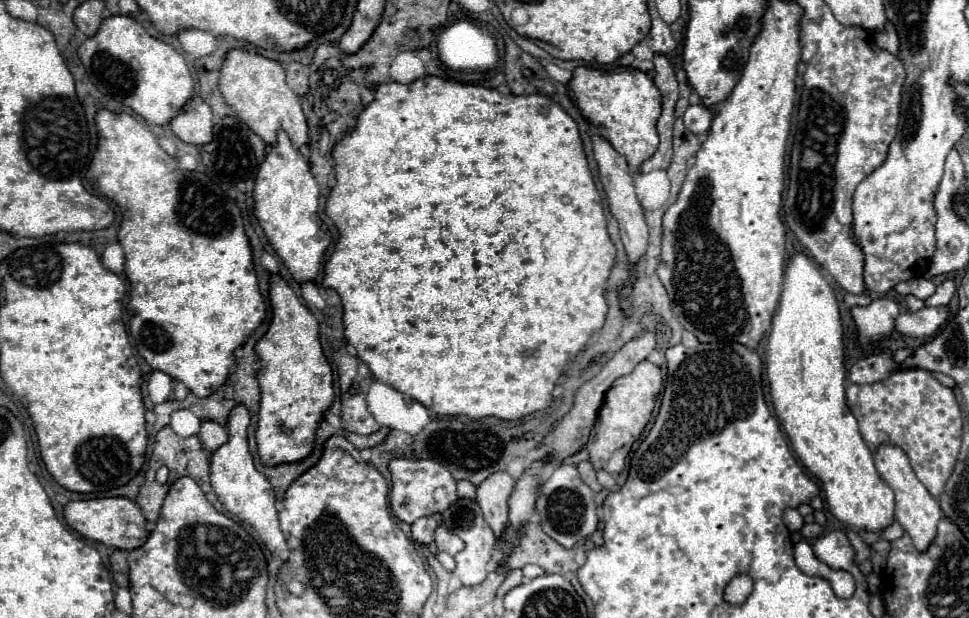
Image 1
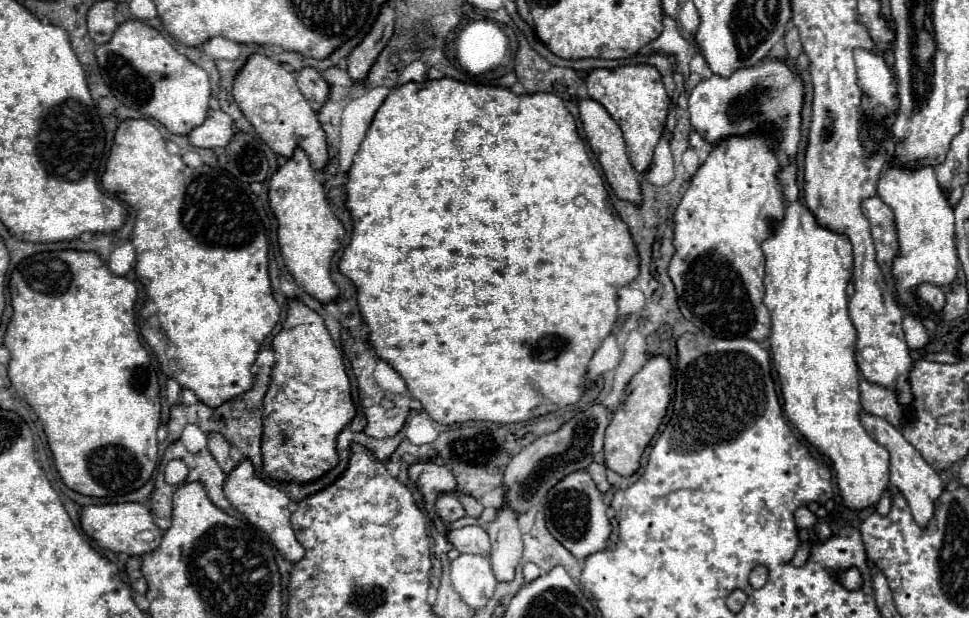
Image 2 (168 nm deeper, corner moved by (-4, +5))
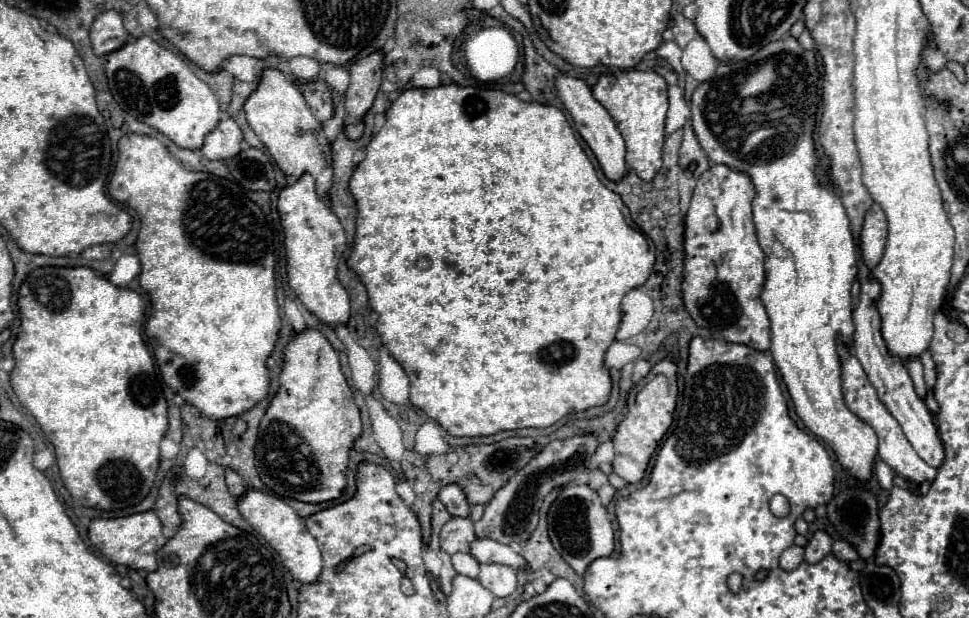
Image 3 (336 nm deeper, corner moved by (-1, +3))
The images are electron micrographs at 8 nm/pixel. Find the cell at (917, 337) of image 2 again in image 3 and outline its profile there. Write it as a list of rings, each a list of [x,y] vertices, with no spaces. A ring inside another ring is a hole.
[[[915,358],[915,360],[909,360],[907,362],[907,370],[909,370],[909,376],[913,380],[913,386],[915,386],[915,392],[919,398],[925,398],[925,380],[923,380],[923,366],[921,366],[921,360]]]

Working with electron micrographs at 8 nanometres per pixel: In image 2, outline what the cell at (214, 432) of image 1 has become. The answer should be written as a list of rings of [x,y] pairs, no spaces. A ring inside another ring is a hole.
[[[208,432],[208,450],[226,474],[234,468],[234,462],[228,454],[230,452],[230,442],[220,432]]]

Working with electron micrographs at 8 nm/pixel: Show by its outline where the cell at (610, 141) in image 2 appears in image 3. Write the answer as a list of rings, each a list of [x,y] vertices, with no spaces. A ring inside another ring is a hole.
[[[557,74],[555,88],[557,88],[559,100],[563,102],[567,112],[573,116],[573,122],[575,122],[579,134],[589,144],[589,148],[595,152],[605,176],[609,180],[621,180],[621,176],[627,172],[627,168],[625,168],[625,142],[623,142],[615,122],[613,122],[613,118],[609,116],[609,112],[593,98],[591,88],[581,78],[573,78],[573,76],[567,76],[567,74]]]

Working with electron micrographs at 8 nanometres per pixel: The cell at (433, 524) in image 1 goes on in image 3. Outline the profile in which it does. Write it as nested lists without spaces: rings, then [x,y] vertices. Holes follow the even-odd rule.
[[[459,484],[443,486],[441,492],[439,492],[439,500],[445,504],[445,508],[449,510],[451,516],[461,516],[461,518],[469,516],[467,496],[465,496],[465,492],[463,492],[463,488]]]

